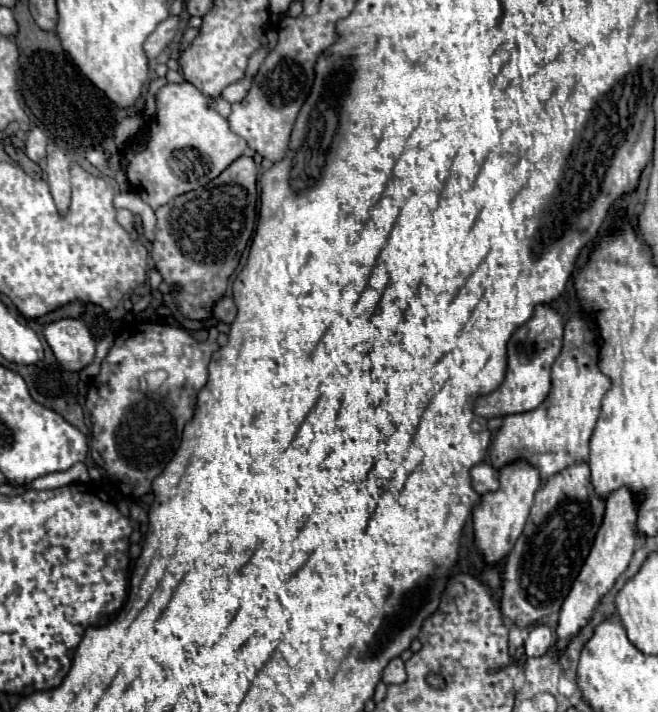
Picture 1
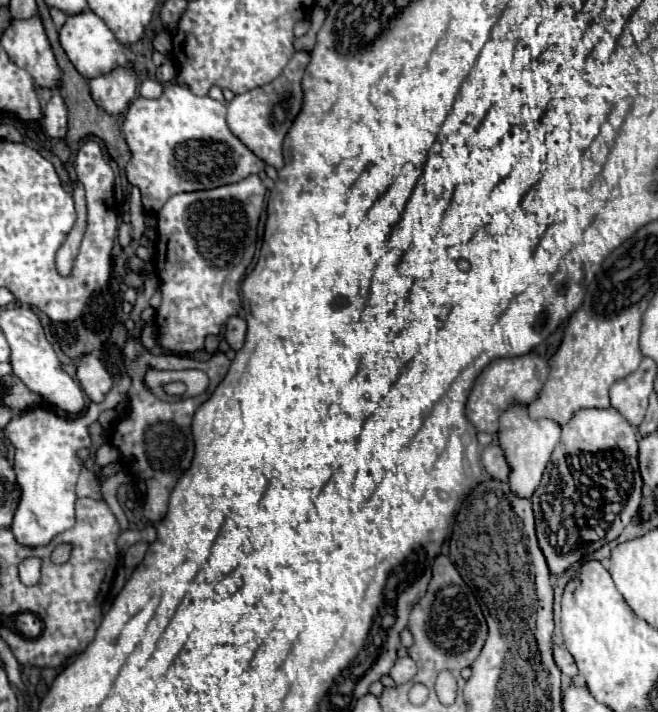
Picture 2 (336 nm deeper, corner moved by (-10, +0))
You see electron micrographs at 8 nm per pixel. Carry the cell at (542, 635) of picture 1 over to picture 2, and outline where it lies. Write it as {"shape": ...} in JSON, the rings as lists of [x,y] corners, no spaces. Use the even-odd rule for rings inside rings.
{"shape":[[[554,647],[554,661],[556,661],[556,665],[562,669],[564,675],[568,675],[568,677],[578,675],[576,661],[574,661],[574,657],[568,653],[566,647]]]}

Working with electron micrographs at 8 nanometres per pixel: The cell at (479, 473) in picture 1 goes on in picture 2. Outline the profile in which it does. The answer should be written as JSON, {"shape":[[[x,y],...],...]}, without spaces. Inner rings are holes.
{"shape":[[[488,445],[484,447],[482,451],[482,463],[486,467],[486,471],[494,477],[494,479],[500,479],[500,481],[508,481],[508,475],[510,475],[510,465],[504,457],[504,451],[500,445]]]}

